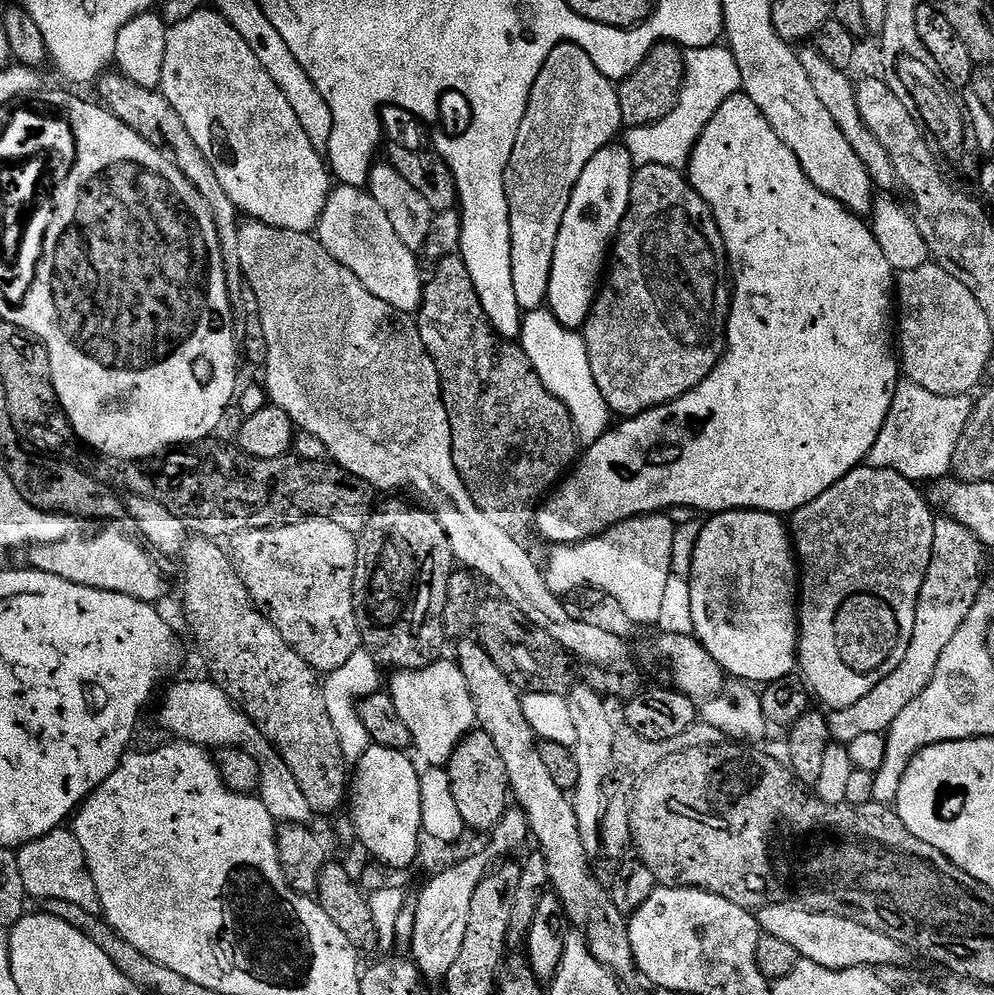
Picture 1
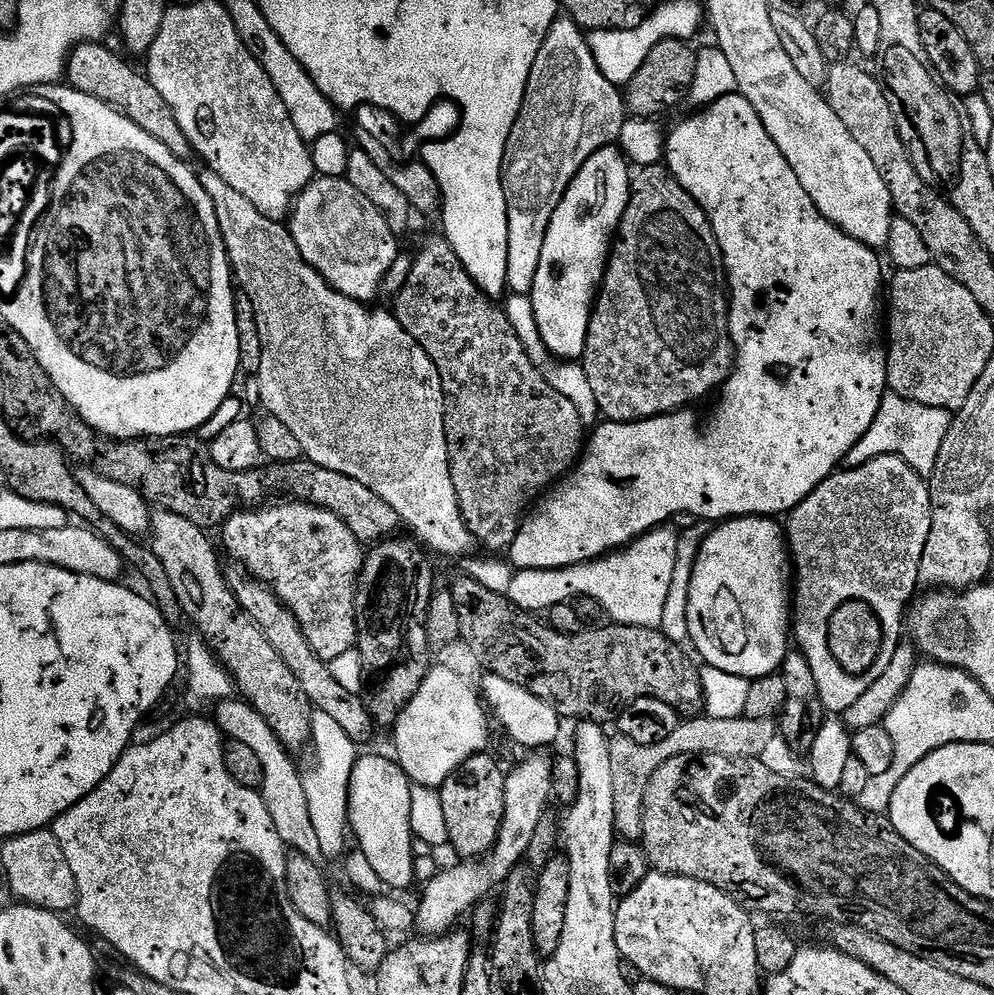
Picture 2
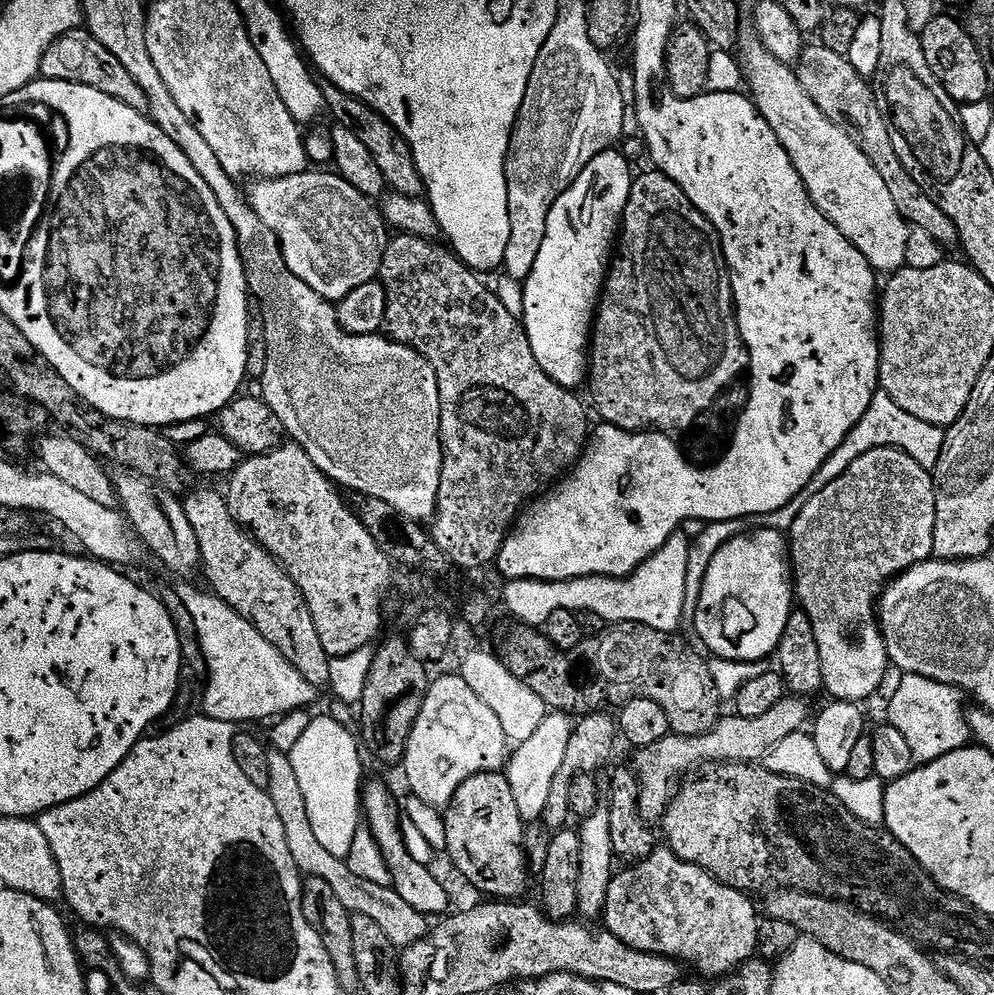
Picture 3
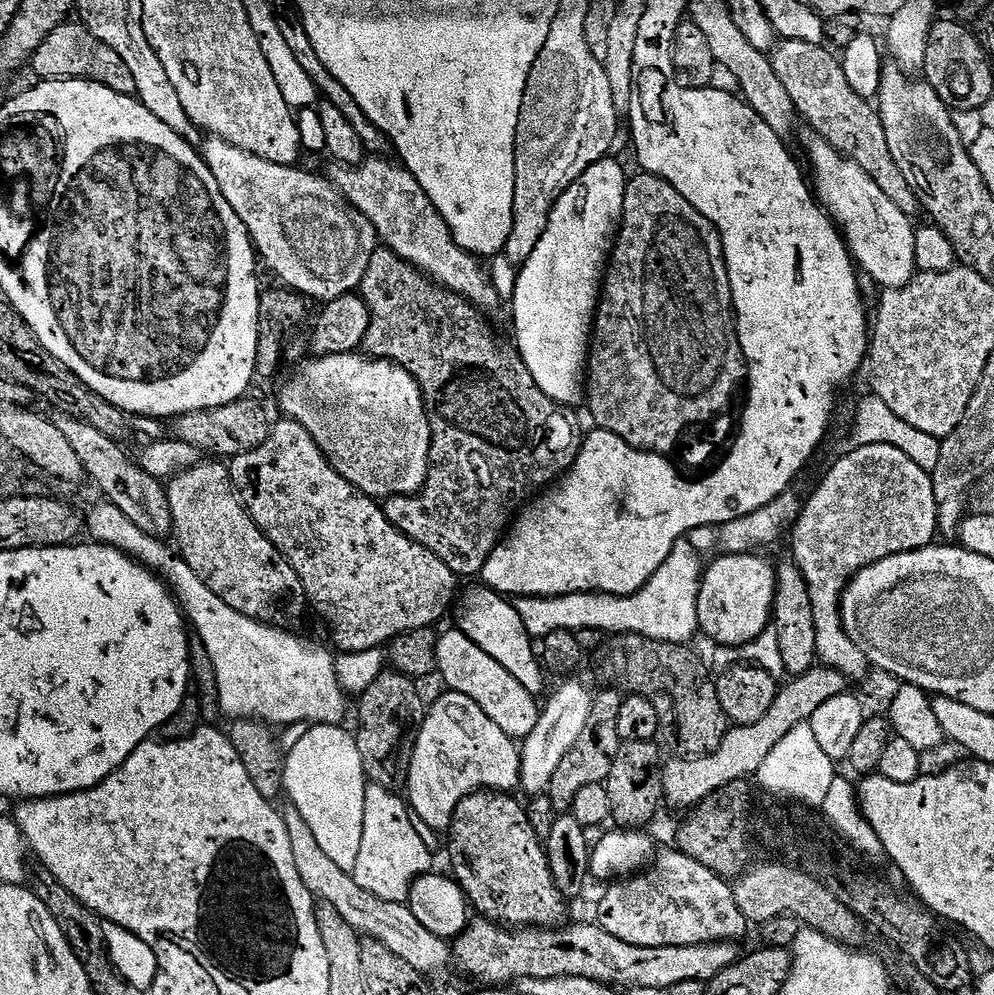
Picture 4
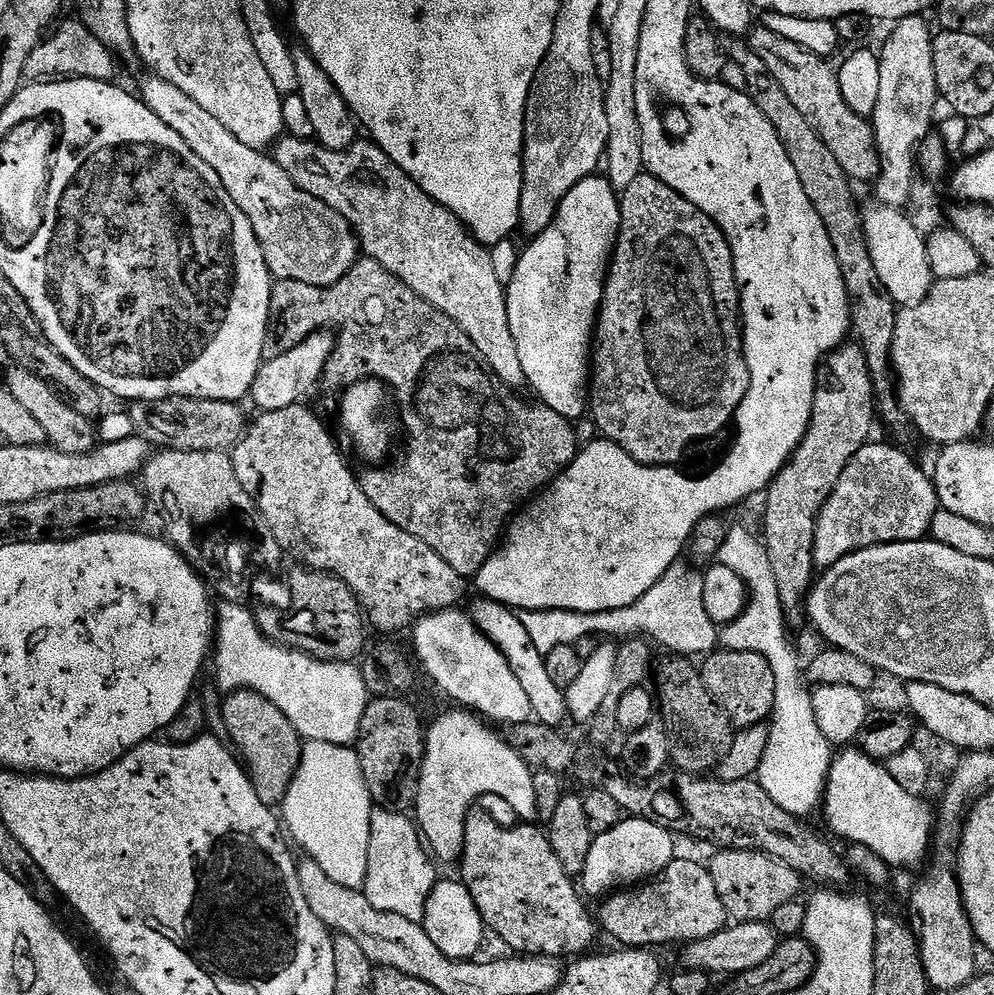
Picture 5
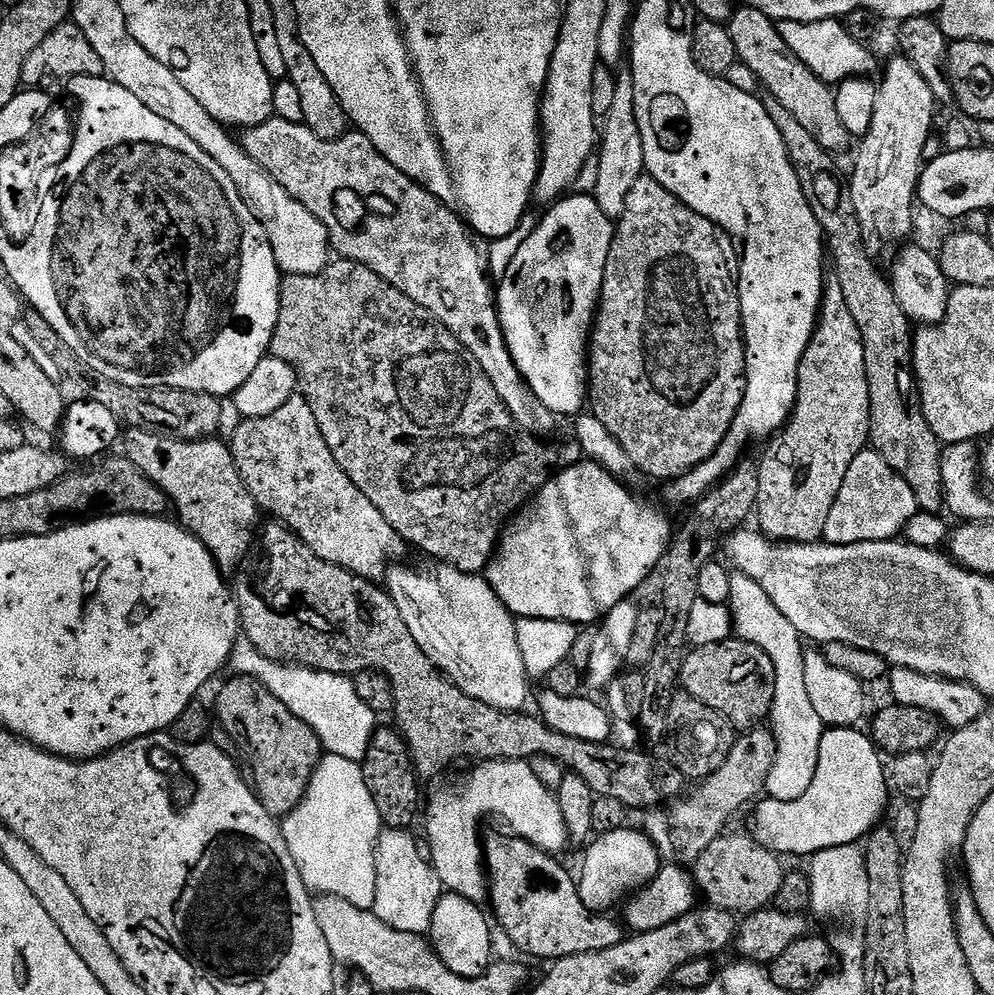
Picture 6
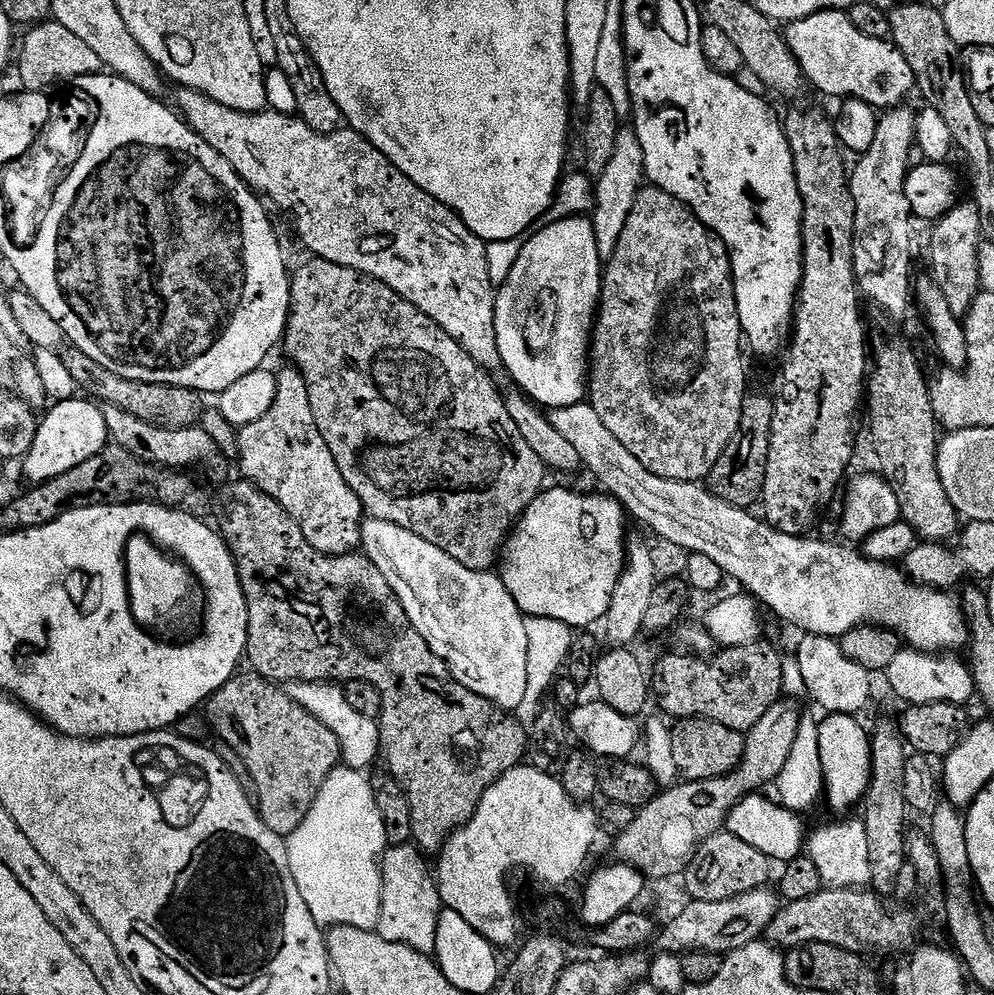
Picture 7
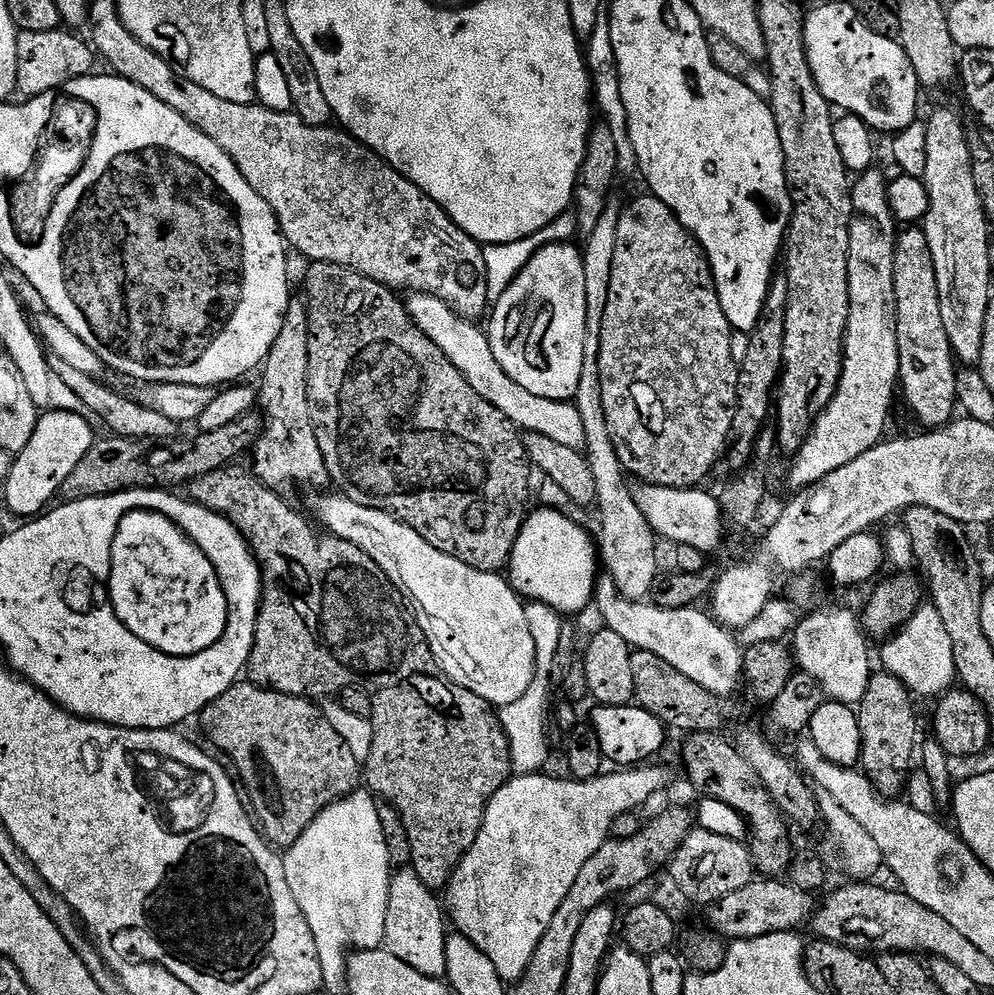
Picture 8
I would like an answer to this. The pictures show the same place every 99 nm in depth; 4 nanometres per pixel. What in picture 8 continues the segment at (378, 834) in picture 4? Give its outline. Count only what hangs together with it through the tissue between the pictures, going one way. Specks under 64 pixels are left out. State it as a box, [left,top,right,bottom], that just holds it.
[383,871,449,978]

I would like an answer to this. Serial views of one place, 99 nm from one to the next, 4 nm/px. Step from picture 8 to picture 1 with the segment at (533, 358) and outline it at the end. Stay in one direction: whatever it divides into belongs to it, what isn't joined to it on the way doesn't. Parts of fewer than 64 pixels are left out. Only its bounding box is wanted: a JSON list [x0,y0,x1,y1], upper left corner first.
[546,146,634,329]

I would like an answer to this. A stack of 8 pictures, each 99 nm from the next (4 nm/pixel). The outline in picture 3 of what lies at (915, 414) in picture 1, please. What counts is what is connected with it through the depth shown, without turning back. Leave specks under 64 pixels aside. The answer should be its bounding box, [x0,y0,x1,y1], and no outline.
[807,390,945,496]

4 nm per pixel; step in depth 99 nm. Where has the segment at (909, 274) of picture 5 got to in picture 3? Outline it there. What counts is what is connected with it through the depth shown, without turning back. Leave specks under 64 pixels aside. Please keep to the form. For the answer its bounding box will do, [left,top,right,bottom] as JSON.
[738,30,910,274]

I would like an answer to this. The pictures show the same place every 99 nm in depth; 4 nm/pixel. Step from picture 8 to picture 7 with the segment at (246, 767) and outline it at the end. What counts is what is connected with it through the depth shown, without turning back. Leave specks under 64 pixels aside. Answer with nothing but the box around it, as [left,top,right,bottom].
[206,670,341,838]

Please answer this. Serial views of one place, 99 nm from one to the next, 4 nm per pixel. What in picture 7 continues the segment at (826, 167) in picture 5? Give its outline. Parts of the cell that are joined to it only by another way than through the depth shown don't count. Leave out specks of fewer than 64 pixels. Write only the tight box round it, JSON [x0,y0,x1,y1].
[866,336,962,542]

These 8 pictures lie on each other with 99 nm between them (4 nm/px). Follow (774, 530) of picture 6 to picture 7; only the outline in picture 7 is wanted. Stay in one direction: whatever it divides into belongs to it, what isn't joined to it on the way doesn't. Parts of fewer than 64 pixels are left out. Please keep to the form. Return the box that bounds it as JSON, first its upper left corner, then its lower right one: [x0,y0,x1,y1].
[762,108,870,537]

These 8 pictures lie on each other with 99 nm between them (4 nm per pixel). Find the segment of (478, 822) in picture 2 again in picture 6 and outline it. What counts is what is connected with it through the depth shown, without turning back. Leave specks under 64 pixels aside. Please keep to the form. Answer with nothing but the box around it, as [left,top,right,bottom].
[483,834,626,962]

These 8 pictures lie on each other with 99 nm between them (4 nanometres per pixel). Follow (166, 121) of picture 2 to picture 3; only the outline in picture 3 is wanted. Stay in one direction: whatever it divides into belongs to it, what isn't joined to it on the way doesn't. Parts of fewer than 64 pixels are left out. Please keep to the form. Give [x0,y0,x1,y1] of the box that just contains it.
[40,30,148,113]

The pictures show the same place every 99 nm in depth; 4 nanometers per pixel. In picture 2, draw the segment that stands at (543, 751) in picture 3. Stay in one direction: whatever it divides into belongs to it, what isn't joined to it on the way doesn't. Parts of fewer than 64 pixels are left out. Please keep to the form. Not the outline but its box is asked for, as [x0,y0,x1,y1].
[414,754,553,937]

